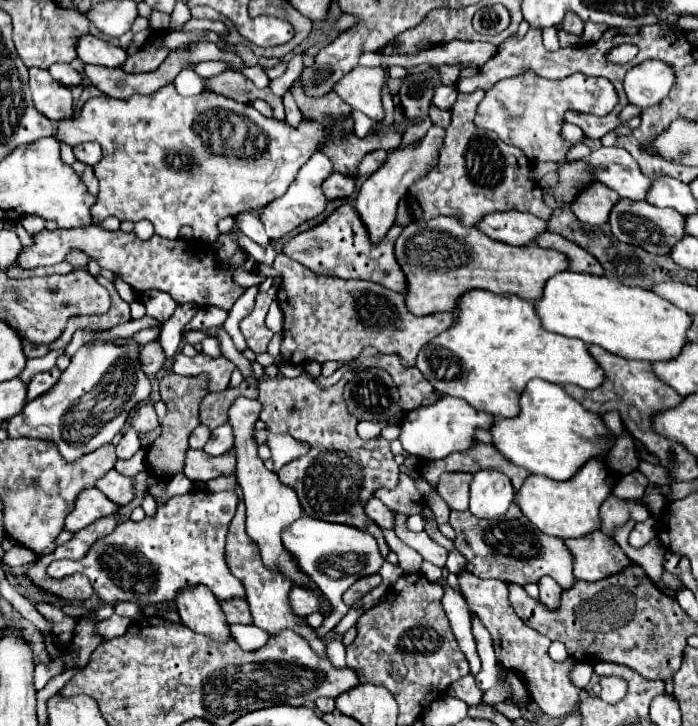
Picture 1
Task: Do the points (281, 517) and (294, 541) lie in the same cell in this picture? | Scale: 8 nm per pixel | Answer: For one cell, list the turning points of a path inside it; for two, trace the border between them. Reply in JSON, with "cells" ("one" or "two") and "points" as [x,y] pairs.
{"cells":"two","points":[[305,515],[296,520],[287,530],[284,530],[281,539],[285,549],[293,554],[293,557],[297,560],[297,565],[310,578]]}

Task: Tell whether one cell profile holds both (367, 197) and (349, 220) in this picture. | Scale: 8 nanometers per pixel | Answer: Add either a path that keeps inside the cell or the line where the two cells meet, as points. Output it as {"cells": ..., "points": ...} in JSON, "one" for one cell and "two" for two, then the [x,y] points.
{"cells":"two","points":[[355,206],[360,218],[362,218],[363,225],[366,225],[366,228],[368,228],[372,242],[381,242],[388,233],[388,230],[395,225]]}

